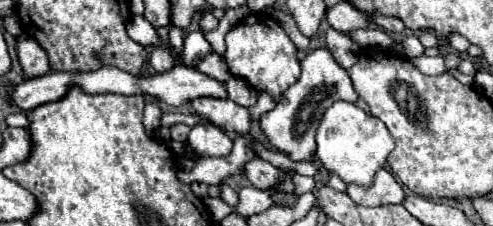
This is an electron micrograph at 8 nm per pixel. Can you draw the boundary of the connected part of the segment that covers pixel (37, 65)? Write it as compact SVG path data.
M21 34L17 38L17 54L19 54L19 62L21 62L23 72L25 72L27 78L43 76L43 74L47 74L51 70L47 52L29 34Z

